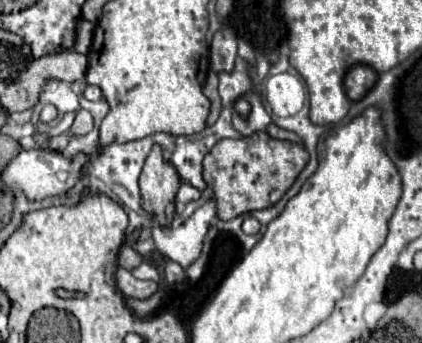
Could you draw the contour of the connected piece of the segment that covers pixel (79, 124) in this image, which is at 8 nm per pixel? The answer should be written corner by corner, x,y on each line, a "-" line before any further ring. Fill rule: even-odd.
79,111
77,113
77,117
75,117
75,121
73,121
73,127
65,133
65,137
67,137
67,141
71,139
71,137
77,137
77,135
85,135
85,133
89,133
94,127
94,120
92,115
88,111

